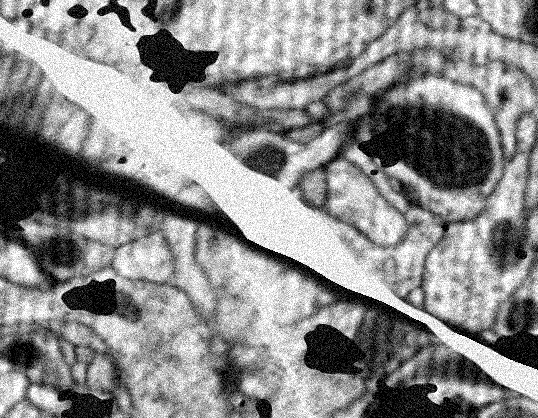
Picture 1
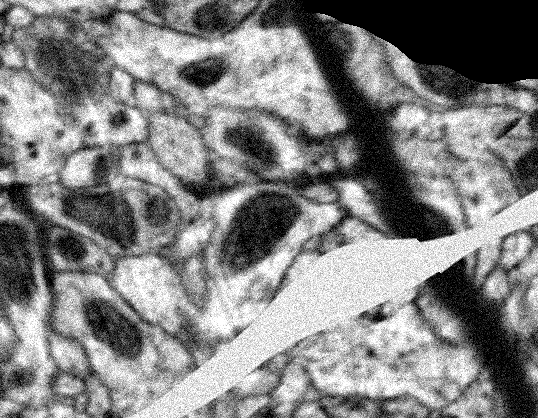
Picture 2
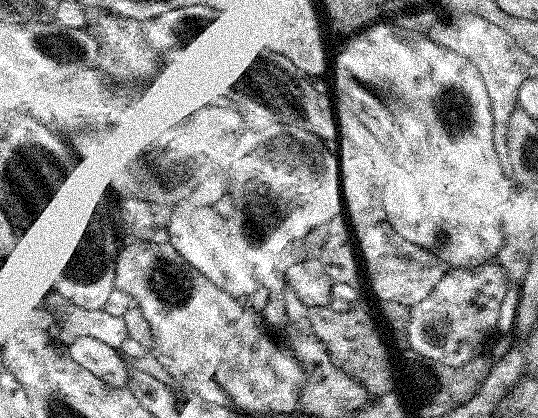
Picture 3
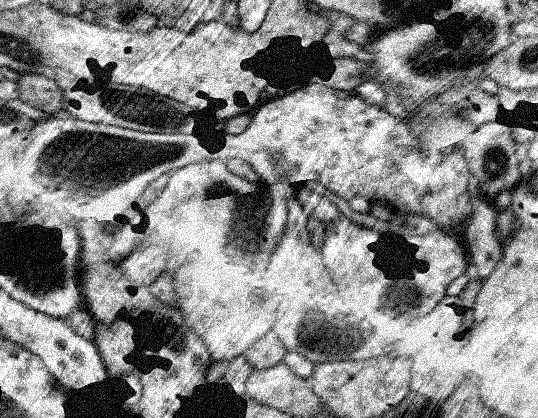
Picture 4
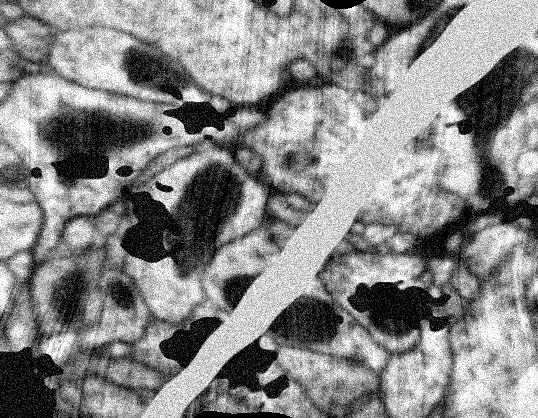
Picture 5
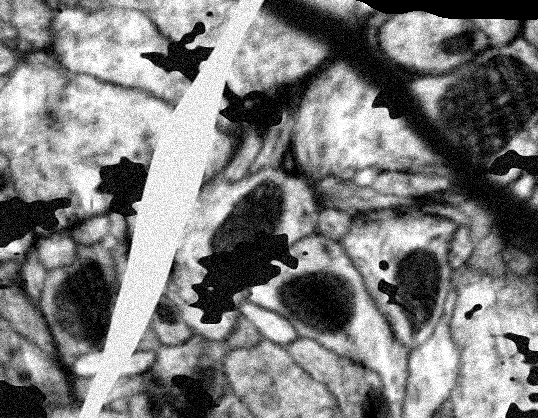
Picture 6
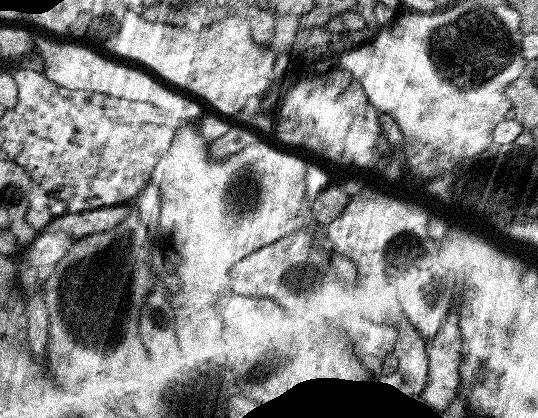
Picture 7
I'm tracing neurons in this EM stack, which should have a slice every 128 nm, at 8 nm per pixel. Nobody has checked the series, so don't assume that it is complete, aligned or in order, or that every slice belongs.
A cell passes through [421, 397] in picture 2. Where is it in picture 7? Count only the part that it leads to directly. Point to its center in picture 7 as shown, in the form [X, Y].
[289, 267]

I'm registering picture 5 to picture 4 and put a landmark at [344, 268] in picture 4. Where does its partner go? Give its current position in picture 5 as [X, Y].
[341, 279]

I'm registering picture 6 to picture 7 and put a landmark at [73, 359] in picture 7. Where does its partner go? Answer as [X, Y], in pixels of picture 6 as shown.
[67, 351]

